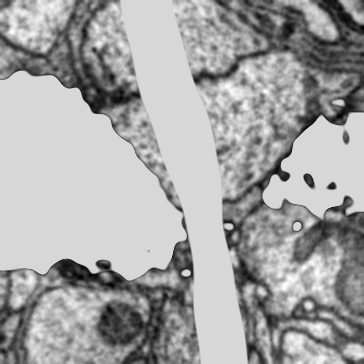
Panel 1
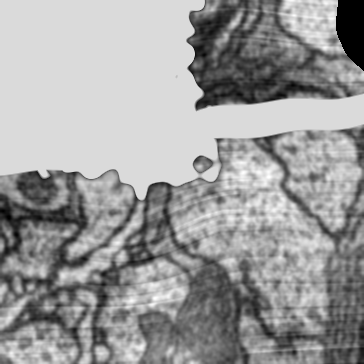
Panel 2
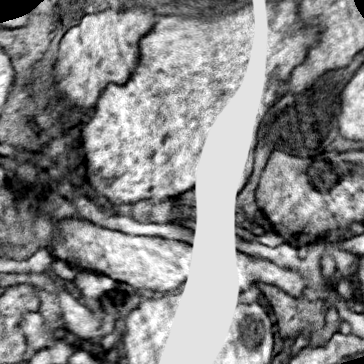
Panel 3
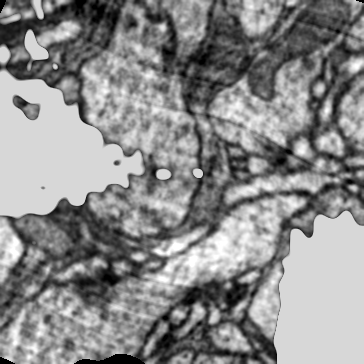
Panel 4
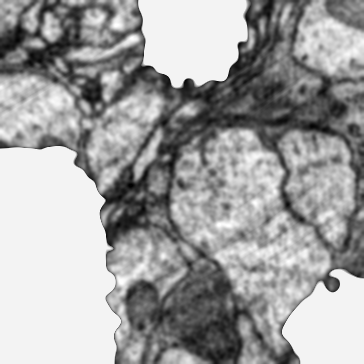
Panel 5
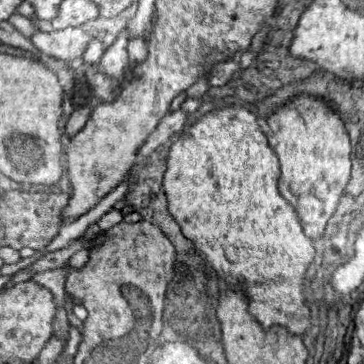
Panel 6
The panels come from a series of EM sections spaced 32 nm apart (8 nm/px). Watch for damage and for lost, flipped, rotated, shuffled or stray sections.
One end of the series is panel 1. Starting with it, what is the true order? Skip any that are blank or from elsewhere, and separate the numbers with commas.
1, 6, 4, 2, 3, 5

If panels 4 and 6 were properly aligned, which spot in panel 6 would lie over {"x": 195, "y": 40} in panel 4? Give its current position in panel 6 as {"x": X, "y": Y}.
{"x": 230, "y": 323}

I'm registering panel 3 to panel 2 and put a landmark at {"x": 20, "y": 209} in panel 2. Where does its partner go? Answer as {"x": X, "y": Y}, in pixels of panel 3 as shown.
{"x": 275, "y": 343}

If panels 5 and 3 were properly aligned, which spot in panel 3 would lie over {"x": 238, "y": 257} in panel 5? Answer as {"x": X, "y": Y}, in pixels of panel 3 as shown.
{"x": 210, "y": 105}

